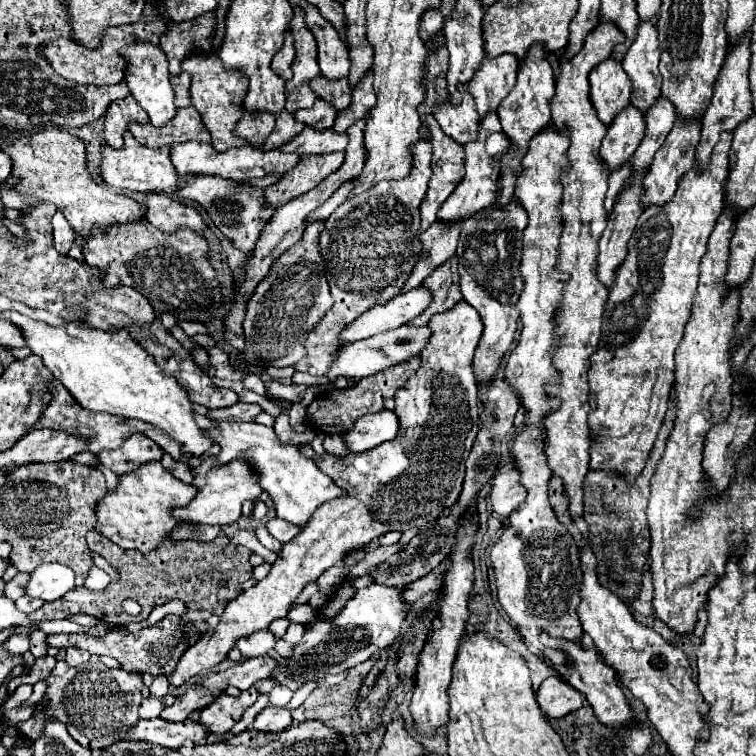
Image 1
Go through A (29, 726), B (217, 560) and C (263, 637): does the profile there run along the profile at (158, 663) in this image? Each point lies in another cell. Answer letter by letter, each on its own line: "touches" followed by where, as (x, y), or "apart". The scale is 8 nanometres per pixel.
A: touches (130, 671)
B: touches (181, 624)
C: apart

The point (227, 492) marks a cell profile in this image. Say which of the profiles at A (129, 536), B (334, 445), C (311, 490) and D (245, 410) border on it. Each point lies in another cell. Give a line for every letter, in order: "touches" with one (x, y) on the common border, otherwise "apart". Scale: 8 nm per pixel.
A: touches (186, 505)
B: apart
C: touches (250, 462)
D: apart

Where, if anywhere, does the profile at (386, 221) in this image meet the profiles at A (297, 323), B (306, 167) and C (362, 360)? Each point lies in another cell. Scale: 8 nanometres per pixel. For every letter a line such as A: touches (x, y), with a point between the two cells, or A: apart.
A: touches (329, 291)
B: apart
C: touches (335, 358)

